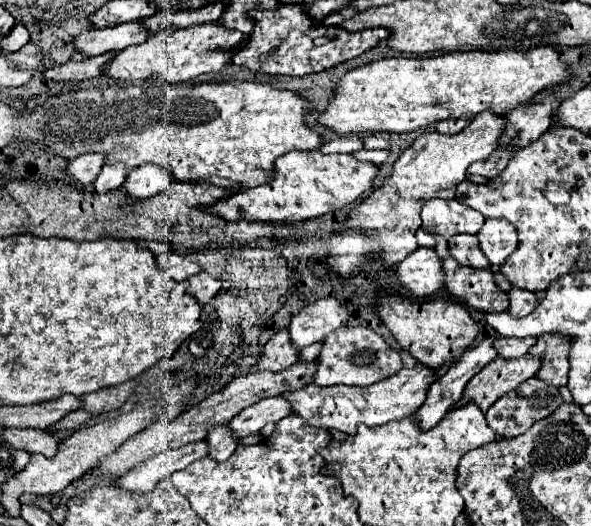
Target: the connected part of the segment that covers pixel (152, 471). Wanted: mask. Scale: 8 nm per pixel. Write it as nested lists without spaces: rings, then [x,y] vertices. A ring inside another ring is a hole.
[[[206,441],[202,443],[188,443],[186,447],[170,449],[154,459],[146,459],[146,463],[140,463],[138,467],[130,469],[124,477],[120,477],[116,483],[124,487],[126,491],[136,491],[136,493],[148,493],[156,487],[156,483],[174,471],[186,469],[190,463],[196,459],[202,459],[208,455]]]

